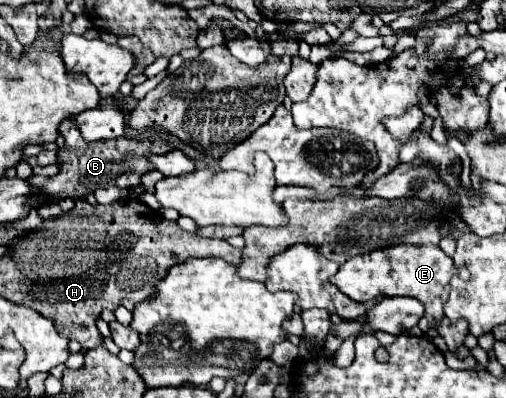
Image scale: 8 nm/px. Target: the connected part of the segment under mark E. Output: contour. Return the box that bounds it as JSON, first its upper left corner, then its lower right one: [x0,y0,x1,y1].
[331,245,455,319]

